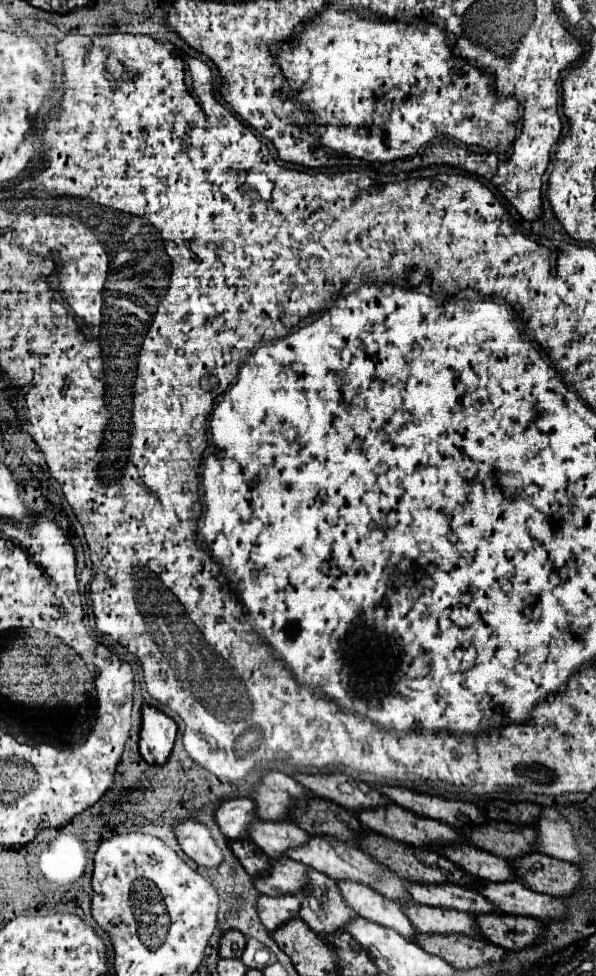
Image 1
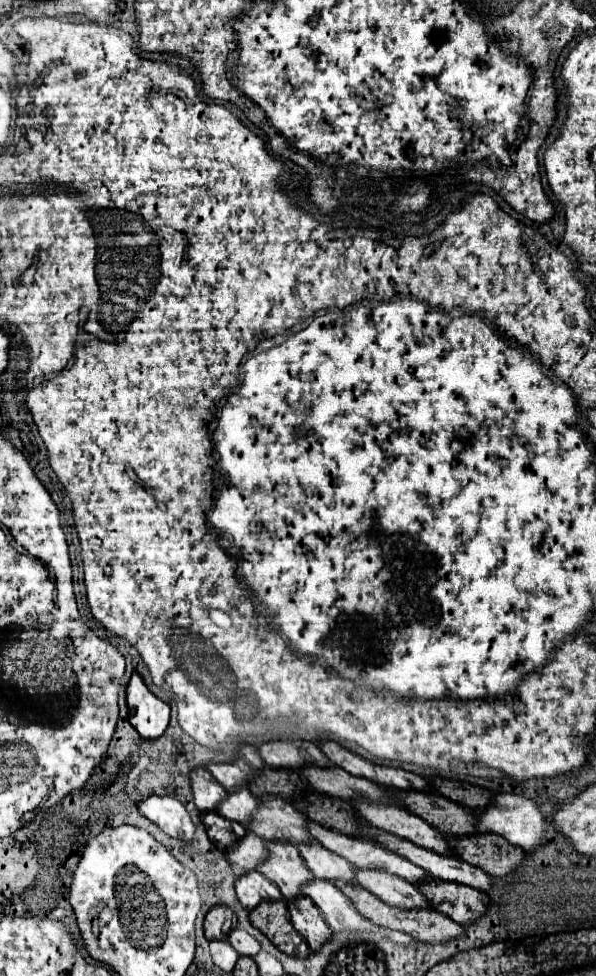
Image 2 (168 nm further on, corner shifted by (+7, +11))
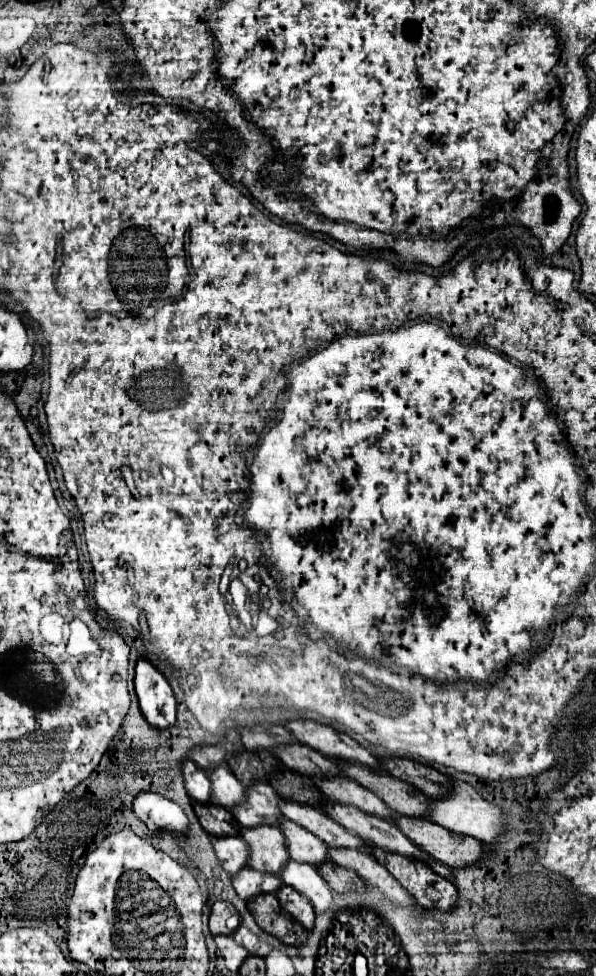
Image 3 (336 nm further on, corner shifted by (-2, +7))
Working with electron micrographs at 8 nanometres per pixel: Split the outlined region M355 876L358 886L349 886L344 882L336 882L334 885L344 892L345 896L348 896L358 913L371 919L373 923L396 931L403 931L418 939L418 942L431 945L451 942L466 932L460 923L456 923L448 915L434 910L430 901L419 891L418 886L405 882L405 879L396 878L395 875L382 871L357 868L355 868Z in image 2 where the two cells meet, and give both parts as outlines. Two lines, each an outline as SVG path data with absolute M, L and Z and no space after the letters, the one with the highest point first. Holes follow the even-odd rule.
M355 868L358 884L378 897L384 903L403 910L434 910L430 901L405 879L396 878L395 875L382 871L371 871Z
M336 882L334 885L344 892L345 896L348 896L348 899L353 902L353 906L355 906L355 910L358 913L361 913L367 919L371 919L377 925L412 935L413 938L418 939L418 942L429 943L431 945L444 944L457 939L466 932L460 923L456 923L448 915L440 913L437 910L398 909L392 907L392 905L388 905L388 903L384 903L384 901L373 896L371 892L363 889L360 885L349 886L349 884L344 882Z

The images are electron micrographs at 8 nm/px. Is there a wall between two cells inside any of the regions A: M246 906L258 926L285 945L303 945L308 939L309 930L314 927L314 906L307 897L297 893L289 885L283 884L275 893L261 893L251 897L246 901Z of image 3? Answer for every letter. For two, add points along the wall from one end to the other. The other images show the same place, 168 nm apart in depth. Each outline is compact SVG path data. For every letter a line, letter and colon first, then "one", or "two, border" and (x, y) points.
A: two, border (275, 893), (280, 905), (308, 930)

